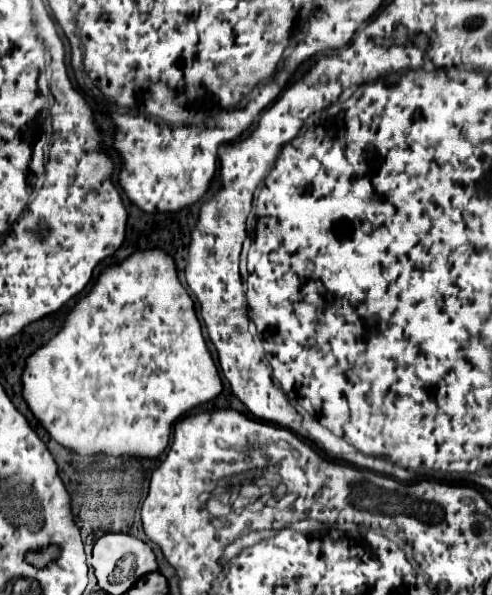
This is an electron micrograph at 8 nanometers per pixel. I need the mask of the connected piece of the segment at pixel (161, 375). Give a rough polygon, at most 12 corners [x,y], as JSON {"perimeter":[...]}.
{"perimeter":[[161,249],[107,267],[27,359],[79,455],[157,457],[221,393]]}

